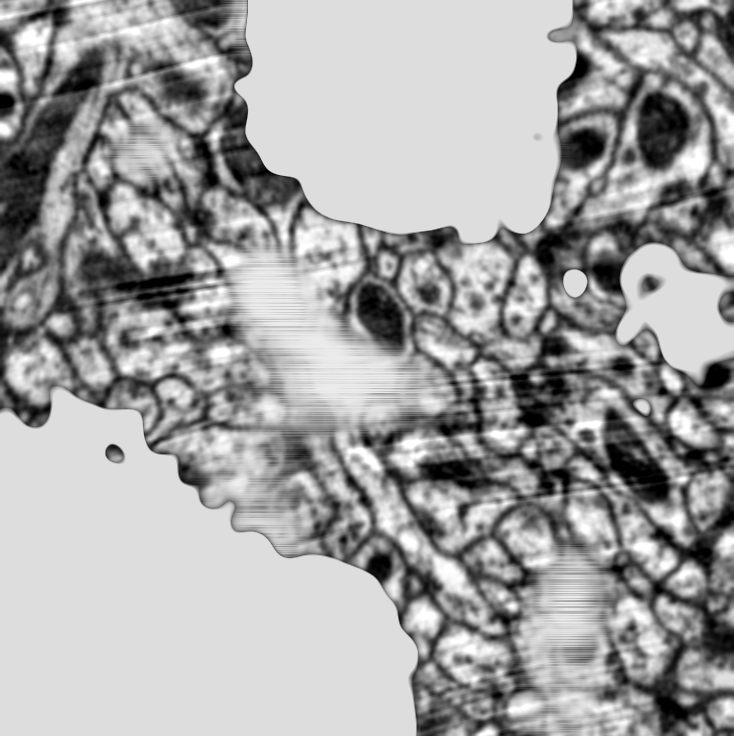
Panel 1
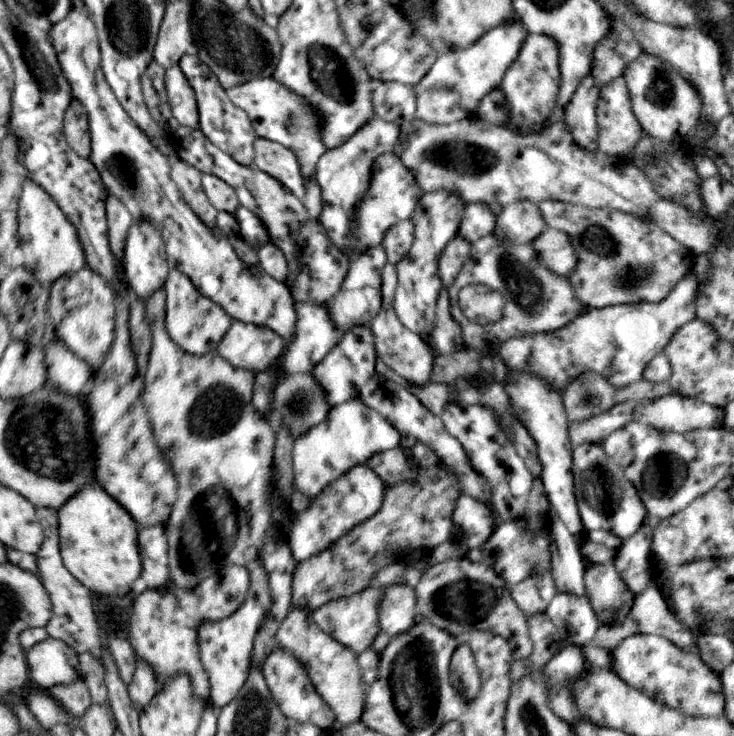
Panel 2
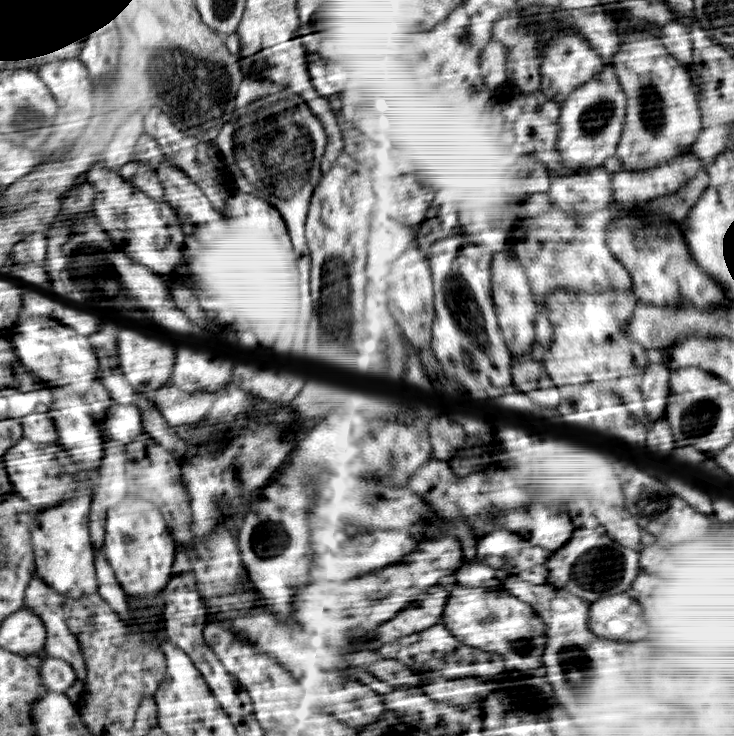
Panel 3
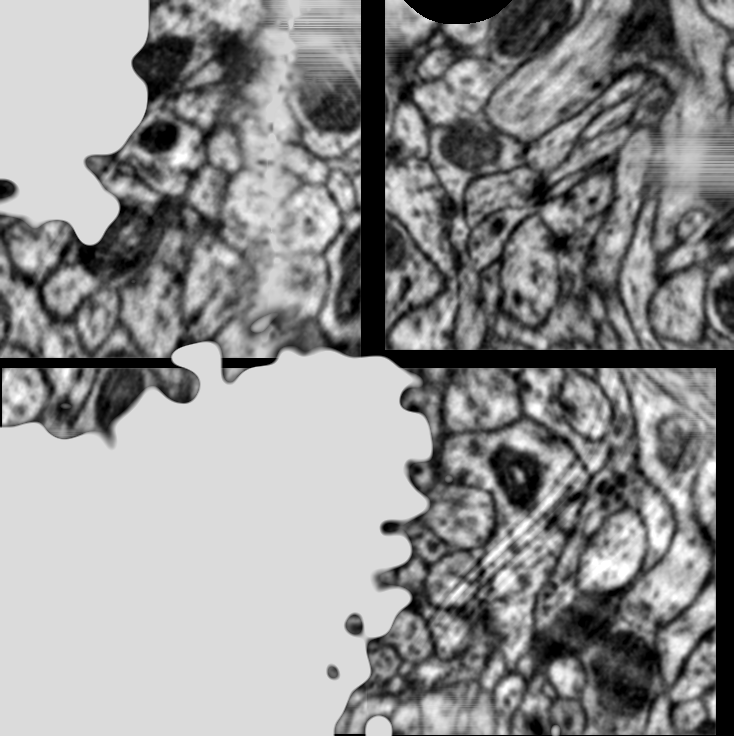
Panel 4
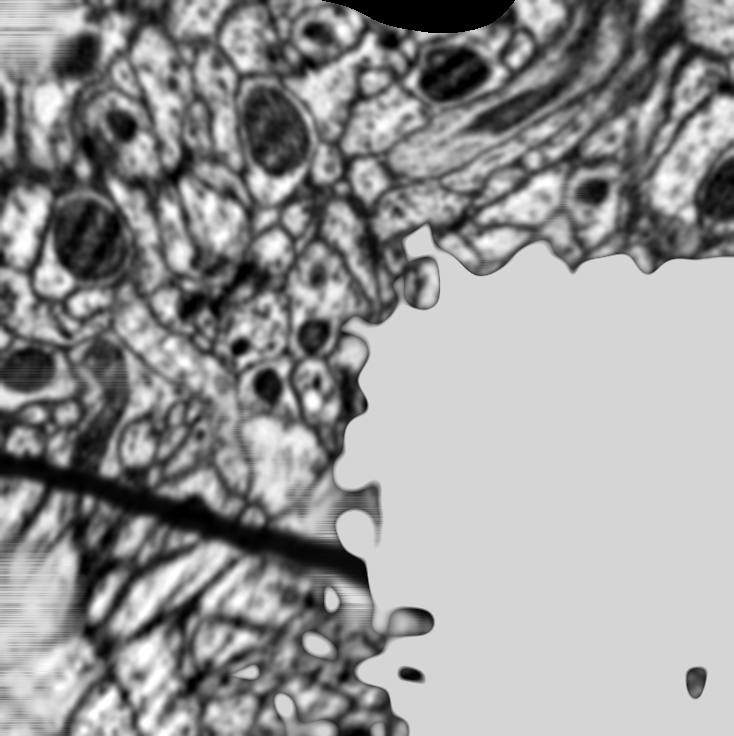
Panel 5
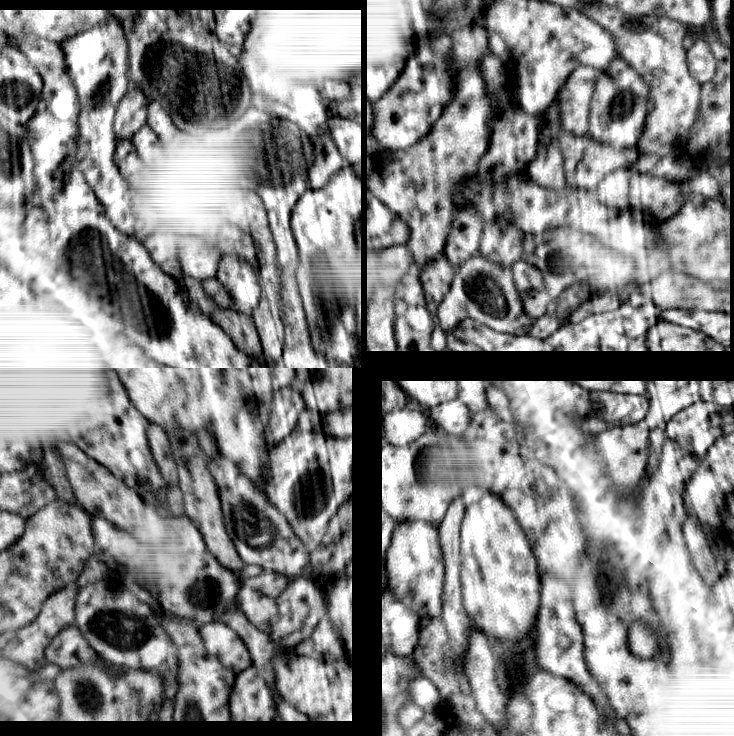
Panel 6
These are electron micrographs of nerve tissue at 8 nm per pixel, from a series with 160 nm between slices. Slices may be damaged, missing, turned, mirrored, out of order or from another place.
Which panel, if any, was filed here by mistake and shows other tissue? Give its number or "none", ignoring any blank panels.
none

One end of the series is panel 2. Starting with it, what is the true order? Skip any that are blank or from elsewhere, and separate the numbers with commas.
2, 6, 3, 1, 4, 5

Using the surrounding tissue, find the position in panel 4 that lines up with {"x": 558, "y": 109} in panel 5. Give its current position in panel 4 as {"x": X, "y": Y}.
{"x": 635, "y": 55}

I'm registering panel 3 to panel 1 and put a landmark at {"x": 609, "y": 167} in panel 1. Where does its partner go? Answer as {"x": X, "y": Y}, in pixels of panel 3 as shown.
{"x": 609, "y": 156}

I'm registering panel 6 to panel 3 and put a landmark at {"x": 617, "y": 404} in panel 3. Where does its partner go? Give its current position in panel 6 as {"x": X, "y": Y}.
{"x": 607, "y": 344}

